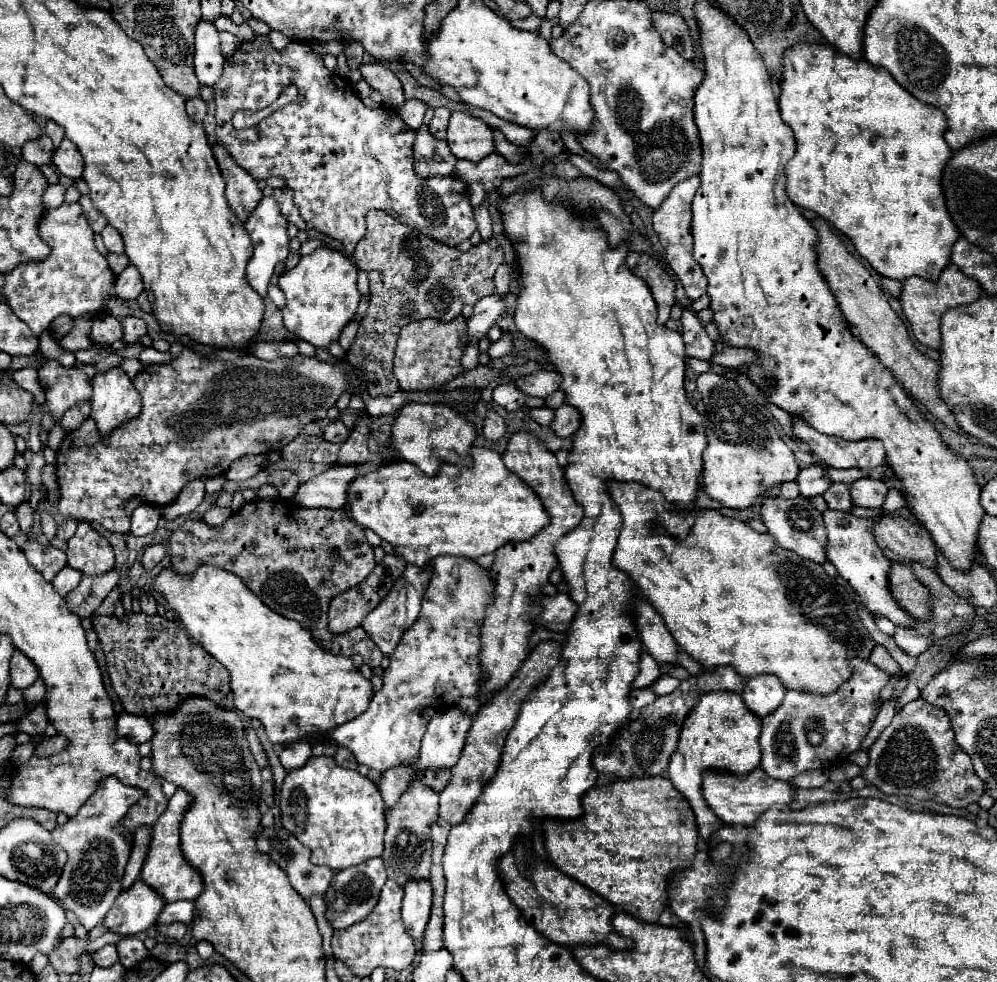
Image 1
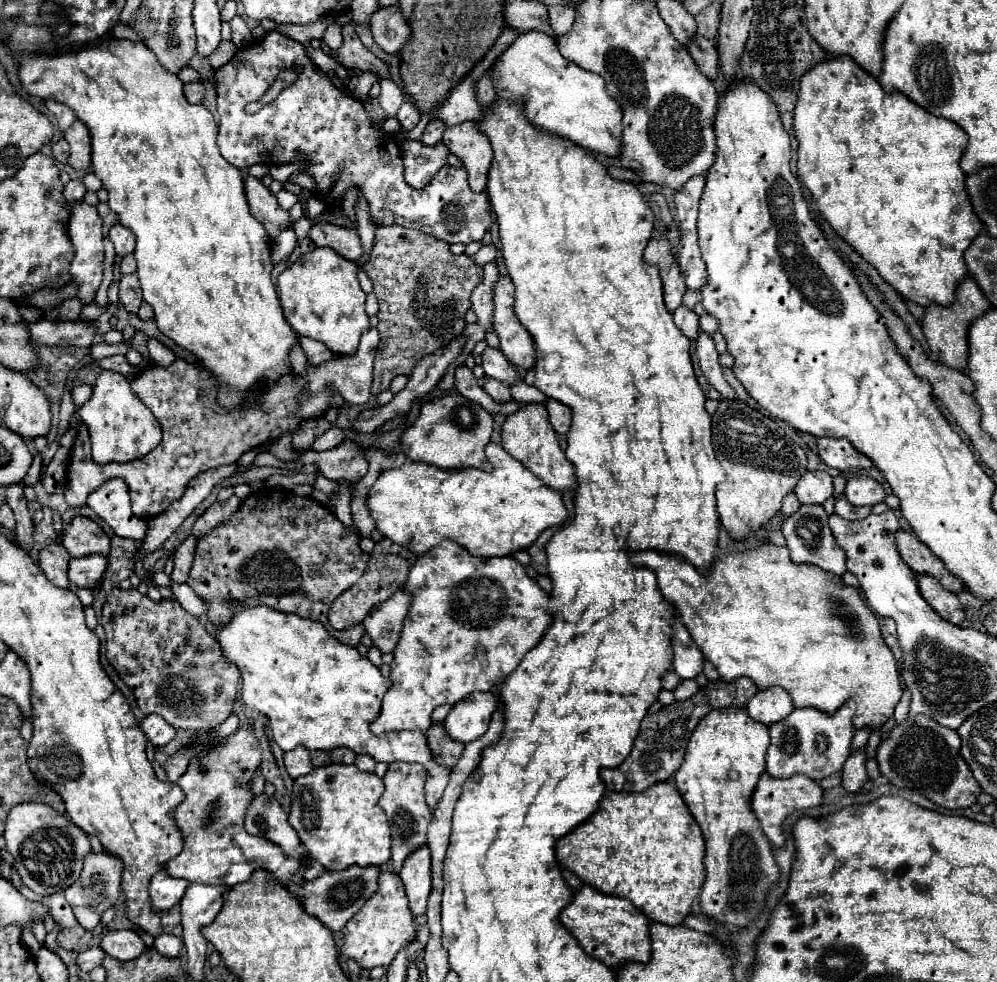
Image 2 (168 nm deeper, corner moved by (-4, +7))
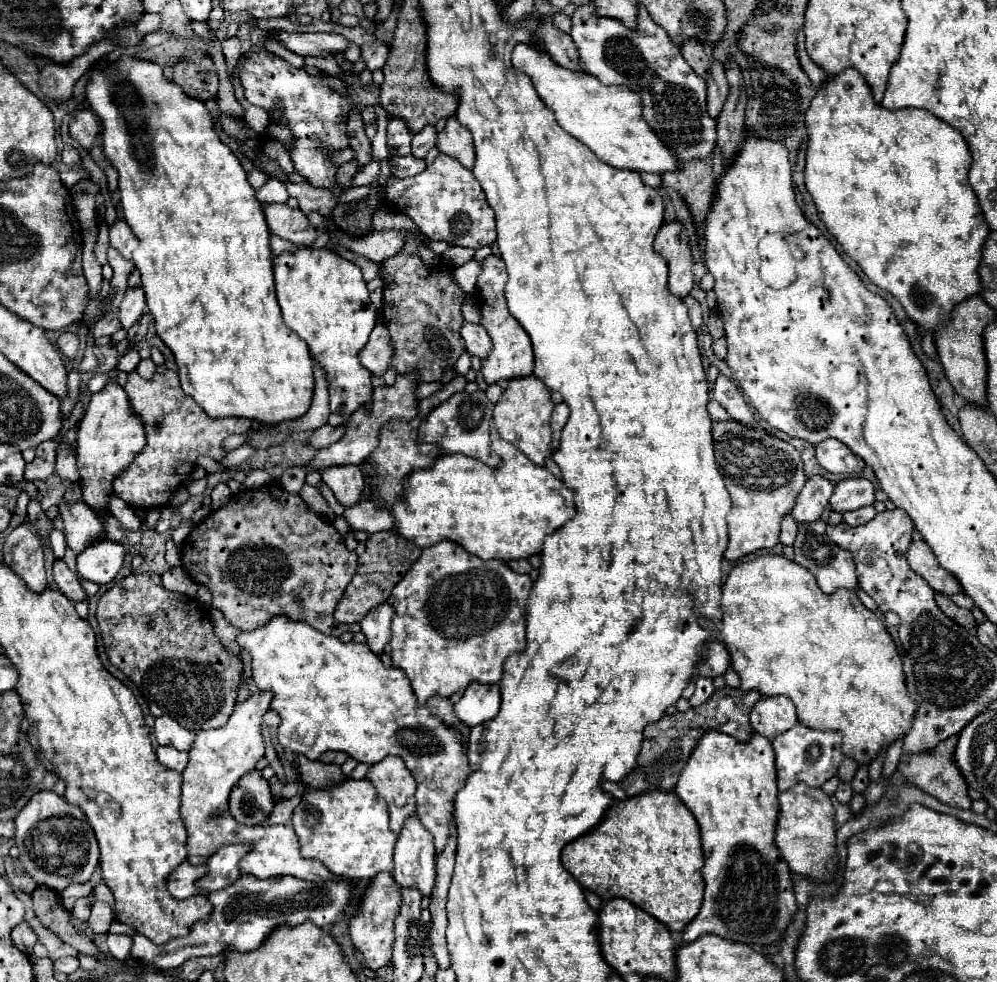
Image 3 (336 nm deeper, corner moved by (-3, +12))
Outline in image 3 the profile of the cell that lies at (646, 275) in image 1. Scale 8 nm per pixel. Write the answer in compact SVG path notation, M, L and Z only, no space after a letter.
M678 221L664 223L656 235L654 251L668 263L668 287L676 297L686 297L692 291L692 253L688 245L688 235Z

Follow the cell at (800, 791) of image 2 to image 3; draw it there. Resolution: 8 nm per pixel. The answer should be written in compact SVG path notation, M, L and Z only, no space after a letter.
M798 783L788 791L778 793L778 823L776 823L776 847L794 873L808 875L812 879L828 879L836 869L834 851L834 809L830 797L816 787Z

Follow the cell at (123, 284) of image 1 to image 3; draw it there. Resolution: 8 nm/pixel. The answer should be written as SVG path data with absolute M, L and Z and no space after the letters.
M128 287L126 293L124 293L124 299L118 307L122 327L130 329L140 319L140 315L144 313L144 307L146 307L144 291L140 287Z

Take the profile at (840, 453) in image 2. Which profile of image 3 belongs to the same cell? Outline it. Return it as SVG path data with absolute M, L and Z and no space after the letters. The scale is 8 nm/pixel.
M832 437L816 445L816 459L830 473L860 473L866 467L858 455Z

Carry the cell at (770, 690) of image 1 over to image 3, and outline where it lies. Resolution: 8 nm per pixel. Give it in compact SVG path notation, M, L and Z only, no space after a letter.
M784 695L762 697L750 711L750 723L756 733L774 739L782 731L788 731L798 721L794 703Z

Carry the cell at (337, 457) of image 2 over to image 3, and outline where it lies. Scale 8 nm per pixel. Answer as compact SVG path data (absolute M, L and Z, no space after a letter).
M334 465L320 471L322 481L334 491L342 505L354 505L364 489L364 477L358 465Z

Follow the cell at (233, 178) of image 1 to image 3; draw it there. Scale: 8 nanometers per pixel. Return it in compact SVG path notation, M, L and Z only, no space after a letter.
M262 203L262 209L272 235L278 235L300 247L308 247L316 241L316 229L300 209L290 209L282 203Z

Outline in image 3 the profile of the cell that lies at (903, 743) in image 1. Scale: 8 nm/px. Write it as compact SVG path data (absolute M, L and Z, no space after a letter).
M948 737L944 741L940 741L934 749L922 751L922 753L908 753L910 757L902 763L898 763L896 771L912 785L920 787L922 791L930 793L932 797L940 799L942 803L950 805L950 807L960 807L960 809L970 809L972 799L968 797L968 783L966 779L962 779L964 775L960 773L956 761L954 761L954 747L956 747L956 737Z

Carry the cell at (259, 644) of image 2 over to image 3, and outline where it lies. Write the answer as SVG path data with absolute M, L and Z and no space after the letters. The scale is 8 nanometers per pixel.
M276 615L250 633L240 633L236 643L252 657L252 683L256 689L274 693L270 709L280 715L280 745L296 755L304 753L308 759L318 759L328 749L344 751L356 761L370 765L384 759L384 755L400 755L418 783L416 813L422 825L434 835L436 851L442 851L446 845L448 823L454 815L454 795L470 773L468 757L466 751L462 751L462 743L458 743L458 735L454 735L454 731L446 731L446 727L442 727L426 707L416 705L406 673L396 667L384 667L378 655L370 651L368 643L342 643L338 637L324 635L308 623L292 621L286 615Z

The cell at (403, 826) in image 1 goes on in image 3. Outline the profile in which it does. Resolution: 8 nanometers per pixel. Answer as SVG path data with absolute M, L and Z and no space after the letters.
M388 755L380 763L372 765L366 775L376 791L378 799L386 801L390 811L390 829L400 835L404 821L416 813L416 779L398 755Z

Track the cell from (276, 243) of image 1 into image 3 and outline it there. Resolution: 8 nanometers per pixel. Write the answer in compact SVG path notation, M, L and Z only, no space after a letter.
M268 179L268 183L260 191L256 191L256 195L260 203L286 203L290 197L286 185L278 179Z

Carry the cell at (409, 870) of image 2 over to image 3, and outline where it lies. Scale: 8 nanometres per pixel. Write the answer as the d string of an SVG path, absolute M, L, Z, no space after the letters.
M412 815L396 841L394 879L400 887L418 887L428 897L434 887L434 837L426 831L416 815Z

